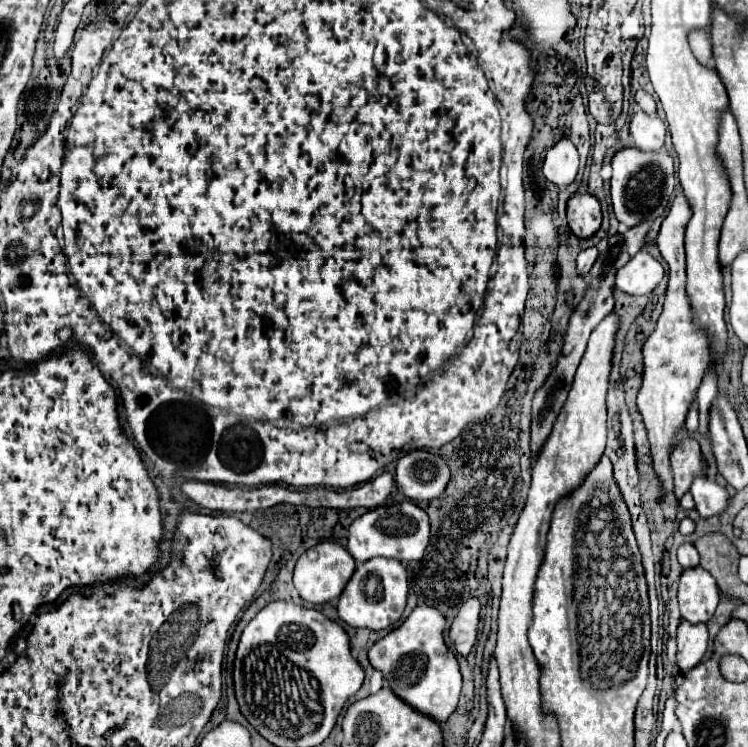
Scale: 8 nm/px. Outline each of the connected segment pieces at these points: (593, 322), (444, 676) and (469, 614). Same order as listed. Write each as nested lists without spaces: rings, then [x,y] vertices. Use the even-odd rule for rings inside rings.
[[[640,223],[636,227],[632,227],[630,231],[626,233],[618,233],[614,237],[610,237],[610,241],[606,241],[606,247],[602,247],[602,243],[598,245],[600,247],[600,255],[598,255],[598,249],[596,247],[590,247],[590,249],[584,249],[578,259],[576,259],[576,271],[578,275],[588,275],[590,267],[590,279],[588,279],[588,289],[582,297],[582,301],[576,305],[570,321],[568,321],[568,329],[566,329],[566,335],[564,335],[564,343],[562,343],[562,351],[560,351],[560,357],[556,361],[556,367],[552,369],[552,373],[546,377],[544,385],[534,393],[534,401],[532,401],[532,423],[530,423],[530,451],[532,451],[532,459],[538,457],[538,453],[542,451],[548,435],[552,433],[552,425],[556,421],[556,417],[560,415],[564,403],[566,403],[566,397],[568,397],[568,391],[572,387],[572,381],[574,381],[574,373],[580,365],[580,359],[586,351],[586,343],[588,343],[588,337],[590,333],[596,329],[596,325],[608,315],[612,313],[614,309],[614,279],[616,279],[616,271],[620,267],[624,267],[646,243],[646,233],[648,233],[650,225],[648,223]]]
[[[420,605],[410,613],[410,617],[400,627],[390,631],[368,651],[370,665],[382,671],[394,695],[402,699],[406,705],[414,707],[414,711],[438,723],[444,723],[454,713],[460,697],[460,687],[462,687],[458,659],[446,647],[442,637],[444,625],[446,619],[438,609]]]
[[[472,597],[460,607],[456,619],[450,625],[448,633],[458,655],[466,657],[474,647],[476,629],[478,629],[478,613],[480,613],[480,601]]]

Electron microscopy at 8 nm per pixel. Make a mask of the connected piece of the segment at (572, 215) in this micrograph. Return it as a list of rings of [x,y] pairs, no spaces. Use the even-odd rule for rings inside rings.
[[[574,193],[568,201],[568,227],[578,239],[590,239],[596,235],[602,223],[600,203],[590,193]]]

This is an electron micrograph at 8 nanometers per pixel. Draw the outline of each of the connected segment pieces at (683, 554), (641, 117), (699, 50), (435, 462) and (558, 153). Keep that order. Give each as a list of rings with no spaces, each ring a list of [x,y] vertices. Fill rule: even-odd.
[[[686,545],[686,547],[680,547],[678,549],[678,561],[684,569],[692,569],[692,567],[698,567],[698,551],[692,549],[692,545]]]
[[[638,111],[630,121],[630,135],[634,137],[638,149],[656,151],[664,145],[666,123],[660,117],[652,117],[644,111]]]
[[[710,27],[704,29],[704,31],[692,31],[692,33],[690,33],[690,43],[692,43],[692,51],[696,53],[696,57],[698,57],[704,65],[710,65],[710,63],[712,63]]]
[[[418,449],[406,453],[396,463],[394,481],[396,481],[396,489],[408,499],[430,501],[444,493],[450,481],[450,471],[444,459]]]
[[[560,139],[554,147],[548,149],[542,163],[542,173],[550,183],[558,187],[566,187],[576,179],[578,151],[572,147],[572,141]]]

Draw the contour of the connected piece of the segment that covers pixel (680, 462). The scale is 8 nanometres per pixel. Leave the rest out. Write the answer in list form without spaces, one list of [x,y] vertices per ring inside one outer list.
[[[682,439],[672,449],[670,463],[672,463],[672,473],[674,473],[674,495],[676,495],[676,501],[680,501],[696,477],[702,477],[702,475],[706,477],[698,441]]]

